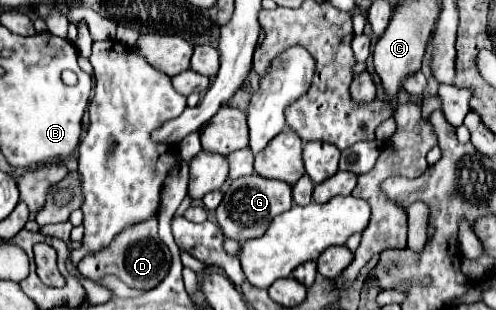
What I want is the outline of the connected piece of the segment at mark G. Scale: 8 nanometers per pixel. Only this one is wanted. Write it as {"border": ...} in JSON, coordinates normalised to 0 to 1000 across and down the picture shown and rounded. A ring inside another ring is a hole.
{"border":[[[518,558],[482,571],[466,590],[458,623],[450,629],[450,648],[438,668],[438,719],[450,745],[454,765],[474,771],[482,784],[494,784],[498,771],[526,765],[546,713],[567,694],[571,681],[587,674],[591,635],[587,635],[587,597],[575,584],[554,584],[554,577],[534,577]]]}

